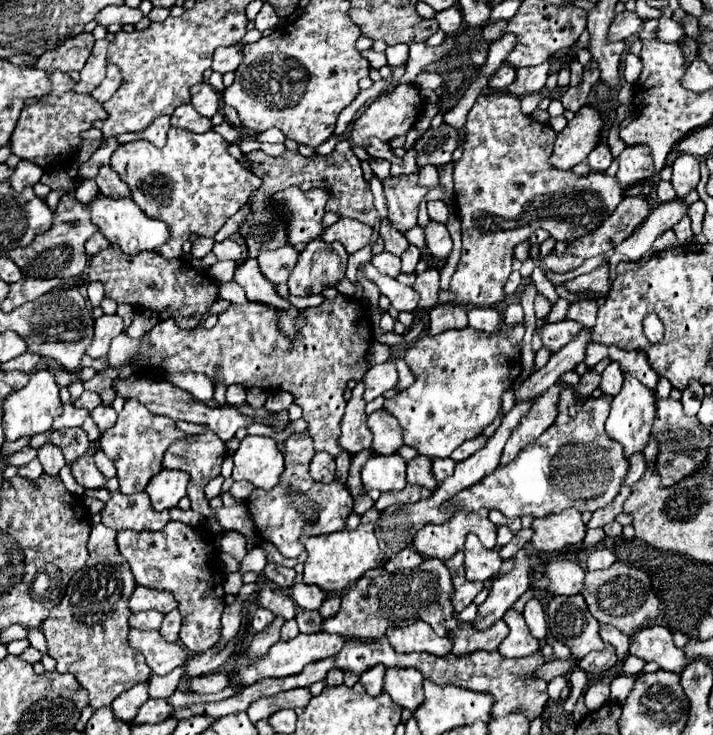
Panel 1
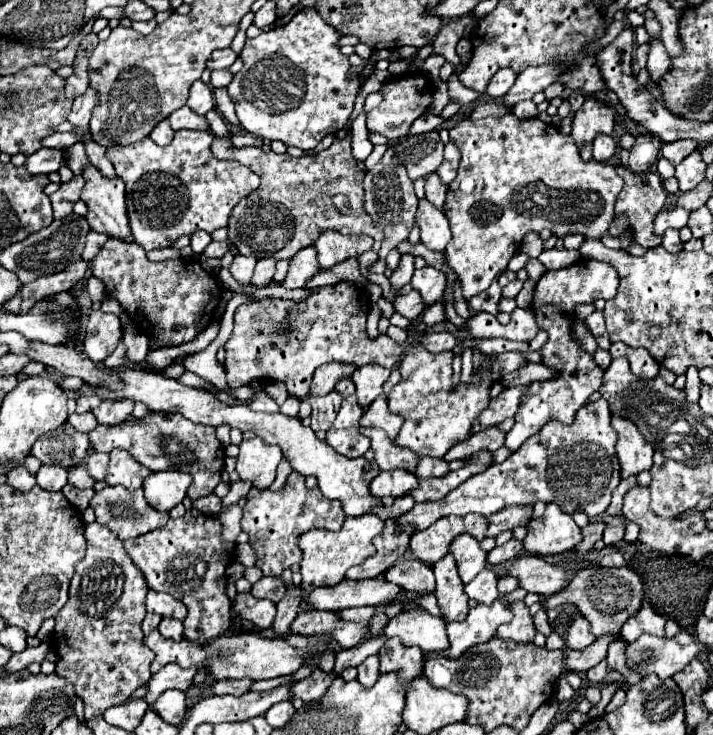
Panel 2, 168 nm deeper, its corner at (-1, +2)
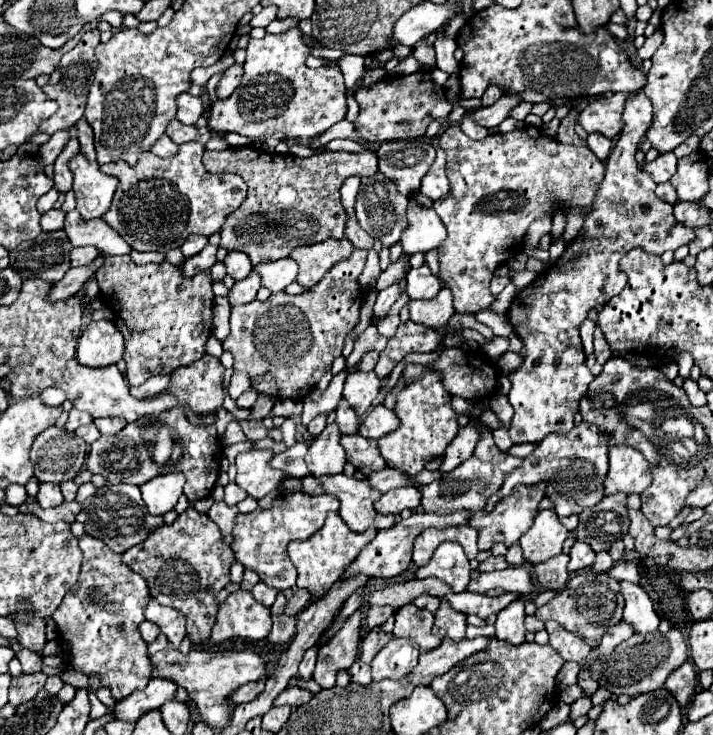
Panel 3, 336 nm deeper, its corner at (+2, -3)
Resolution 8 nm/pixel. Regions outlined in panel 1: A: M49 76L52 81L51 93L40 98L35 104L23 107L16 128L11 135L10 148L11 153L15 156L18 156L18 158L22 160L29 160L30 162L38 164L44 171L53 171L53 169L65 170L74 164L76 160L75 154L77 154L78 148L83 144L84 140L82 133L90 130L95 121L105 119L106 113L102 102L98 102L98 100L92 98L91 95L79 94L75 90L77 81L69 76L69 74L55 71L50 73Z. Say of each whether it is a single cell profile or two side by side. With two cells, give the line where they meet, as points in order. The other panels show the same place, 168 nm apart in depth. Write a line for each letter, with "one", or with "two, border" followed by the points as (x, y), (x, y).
A: one

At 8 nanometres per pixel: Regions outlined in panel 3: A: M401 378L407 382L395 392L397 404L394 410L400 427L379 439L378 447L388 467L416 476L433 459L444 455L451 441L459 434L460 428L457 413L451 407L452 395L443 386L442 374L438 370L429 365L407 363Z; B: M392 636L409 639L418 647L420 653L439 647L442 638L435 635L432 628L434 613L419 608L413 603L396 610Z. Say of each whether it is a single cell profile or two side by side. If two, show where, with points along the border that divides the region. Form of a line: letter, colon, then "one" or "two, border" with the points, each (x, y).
A: one
B: one

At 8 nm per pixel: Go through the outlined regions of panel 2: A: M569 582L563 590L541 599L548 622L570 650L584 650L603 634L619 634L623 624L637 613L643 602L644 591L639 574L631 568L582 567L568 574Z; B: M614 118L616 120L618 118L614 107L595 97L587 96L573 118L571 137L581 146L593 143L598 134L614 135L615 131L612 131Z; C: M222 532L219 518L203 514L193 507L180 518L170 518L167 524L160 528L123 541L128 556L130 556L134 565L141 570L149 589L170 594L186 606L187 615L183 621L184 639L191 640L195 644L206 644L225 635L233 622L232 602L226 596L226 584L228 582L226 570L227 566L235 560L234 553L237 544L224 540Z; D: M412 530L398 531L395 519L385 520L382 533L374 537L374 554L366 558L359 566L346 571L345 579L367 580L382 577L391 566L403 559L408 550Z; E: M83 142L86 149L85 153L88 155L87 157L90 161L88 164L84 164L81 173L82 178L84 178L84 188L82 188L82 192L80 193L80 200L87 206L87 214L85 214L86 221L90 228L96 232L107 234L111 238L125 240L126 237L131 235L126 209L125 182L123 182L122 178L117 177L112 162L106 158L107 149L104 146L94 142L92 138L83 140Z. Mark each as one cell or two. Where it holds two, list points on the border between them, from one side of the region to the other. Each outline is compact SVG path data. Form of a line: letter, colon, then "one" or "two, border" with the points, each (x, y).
A: two, border (547, 611), (562, 603), (571, 603), (587, 621), (589, 631), (595, 637)
B: one
C: one
D: one
E: two, border (89, 163), (104, 176), (117, 177)

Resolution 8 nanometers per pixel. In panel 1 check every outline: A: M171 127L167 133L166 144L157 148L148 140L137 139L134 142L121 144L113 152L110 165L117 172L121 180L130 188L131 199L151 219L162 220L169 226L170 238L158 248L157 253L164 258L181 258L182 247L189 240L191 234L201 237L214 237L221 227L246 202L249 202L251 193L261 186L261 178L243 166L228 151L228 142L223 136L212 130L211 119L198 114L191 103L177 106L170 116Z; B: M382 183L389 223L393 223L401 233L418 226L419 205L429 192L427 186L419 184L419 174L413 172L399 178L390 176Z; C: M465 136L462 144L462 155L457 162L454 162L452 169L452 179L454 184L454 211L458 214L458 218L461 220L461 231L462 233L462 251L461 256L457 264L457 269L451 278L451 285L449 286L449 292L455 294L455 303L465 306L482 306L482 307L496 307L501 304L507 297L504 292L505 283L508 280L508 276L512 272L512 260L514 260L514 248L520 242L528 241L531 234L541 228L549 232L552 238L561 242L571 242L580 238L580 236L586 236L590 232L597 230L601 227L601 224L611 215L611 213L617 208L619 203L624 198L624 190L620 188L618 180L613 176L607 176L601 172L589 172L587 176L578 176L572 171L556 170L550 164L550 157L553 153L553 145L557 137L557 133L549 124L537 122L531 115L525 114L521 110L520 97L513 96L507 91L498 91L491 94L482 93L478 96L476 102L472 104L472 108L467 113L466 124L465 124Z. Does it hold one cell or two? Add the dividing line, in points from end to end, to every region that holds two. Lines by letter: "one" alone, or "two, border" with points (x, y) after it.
A: two, border (171, 127), (180, 127), (196, 132), (211, 129)
B: one
C: one

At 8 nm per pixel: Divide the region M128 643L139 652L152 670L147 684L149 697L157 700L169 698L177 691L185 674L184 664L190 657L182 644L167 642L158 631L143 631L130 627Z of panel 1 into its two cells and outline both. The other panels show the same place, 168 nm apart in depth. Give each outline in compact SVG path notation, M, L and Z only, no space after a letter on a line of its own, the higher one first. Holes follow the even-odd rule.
M130 627L128 643L145 658L145 663L156 675L169 674L178 666L184 666L190 657L182 644L167 642L158 631Z
M178 666L169 674L156 675L152 673L147 681L147 684L149 684L149 697L157 700L169 698L173 692L177 691L179 681L185 674L184 672L184 666Z

